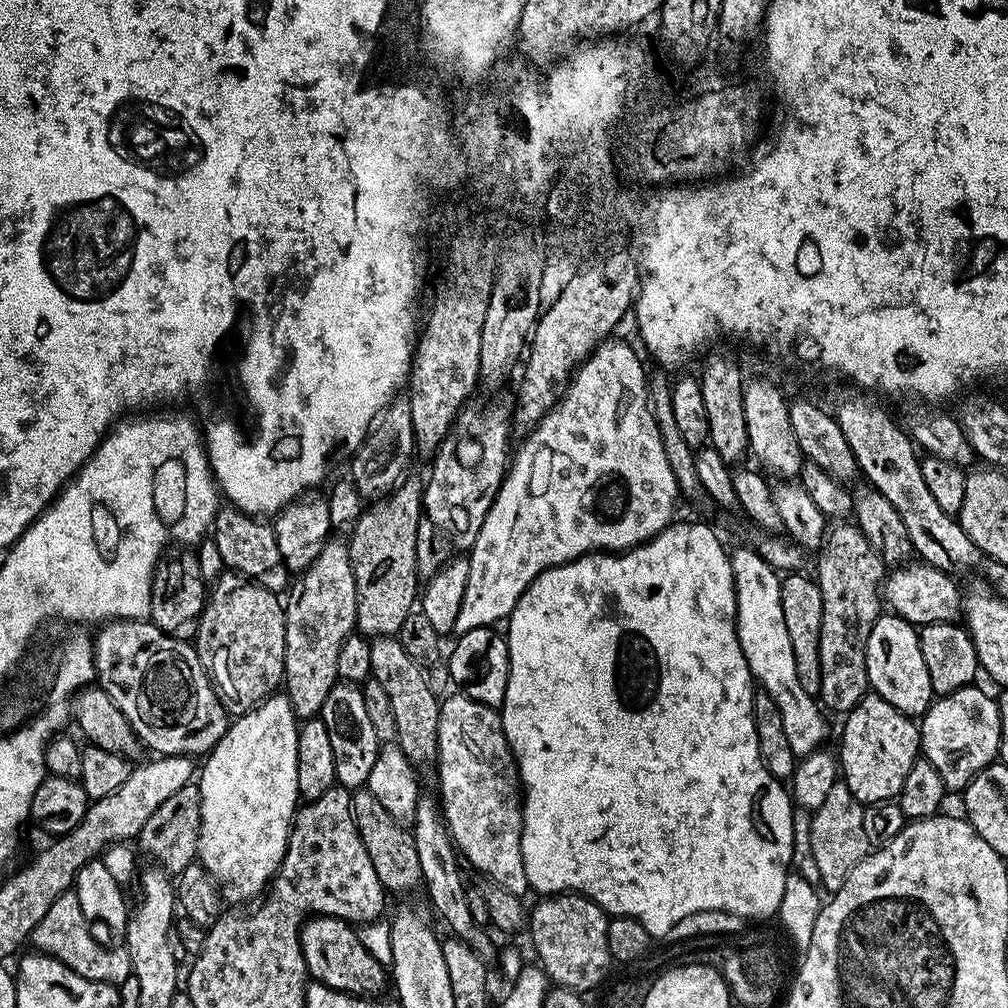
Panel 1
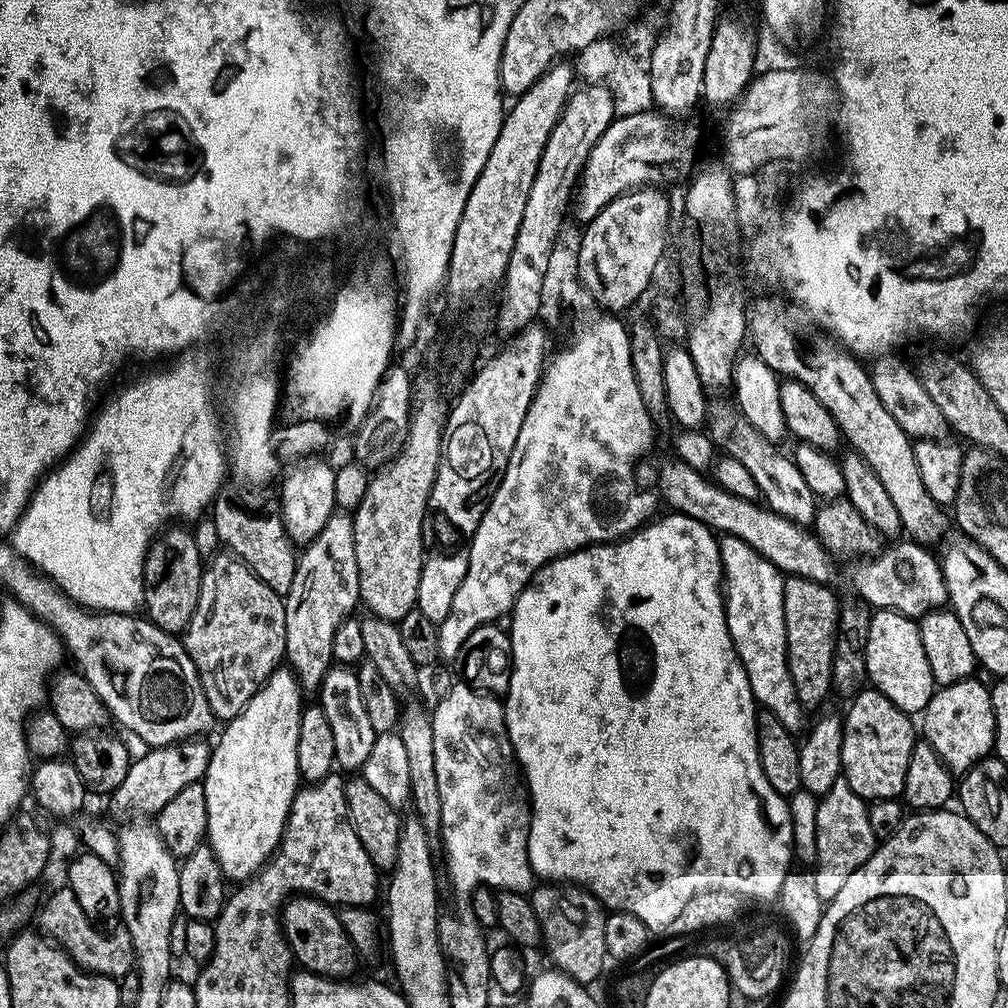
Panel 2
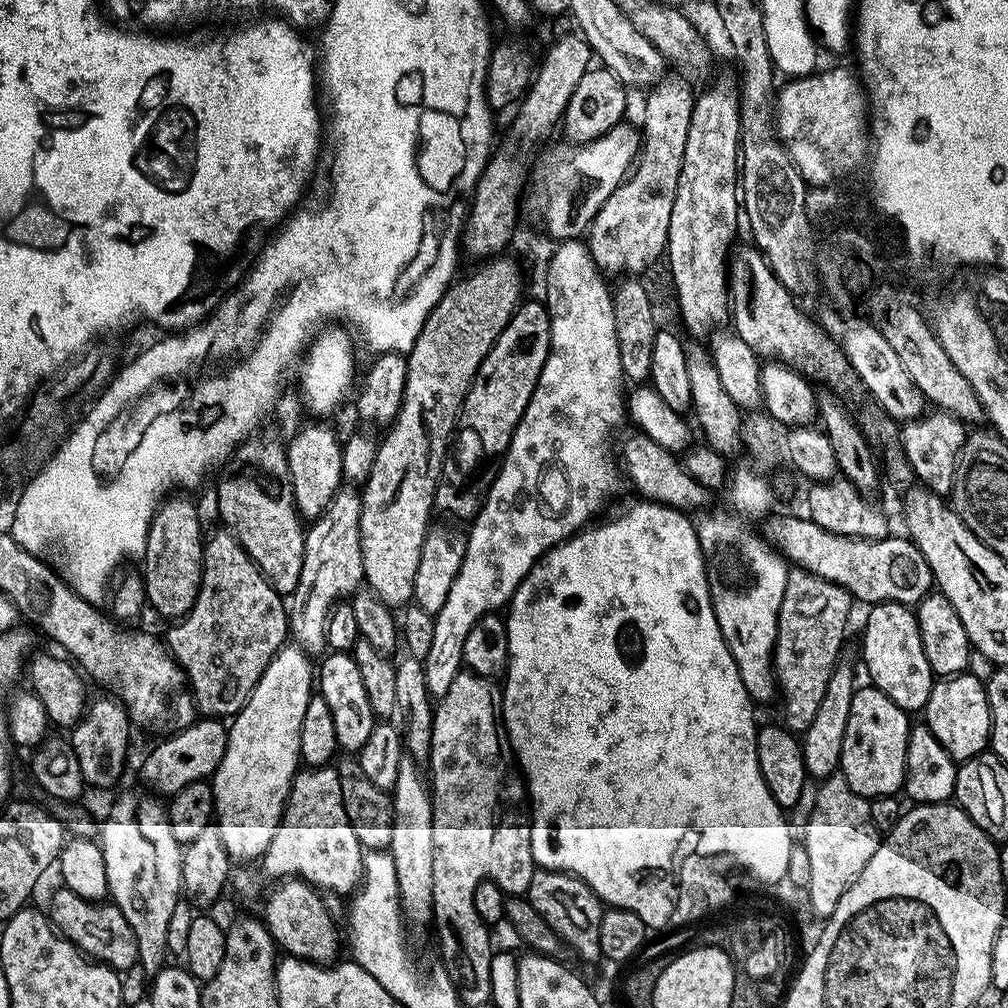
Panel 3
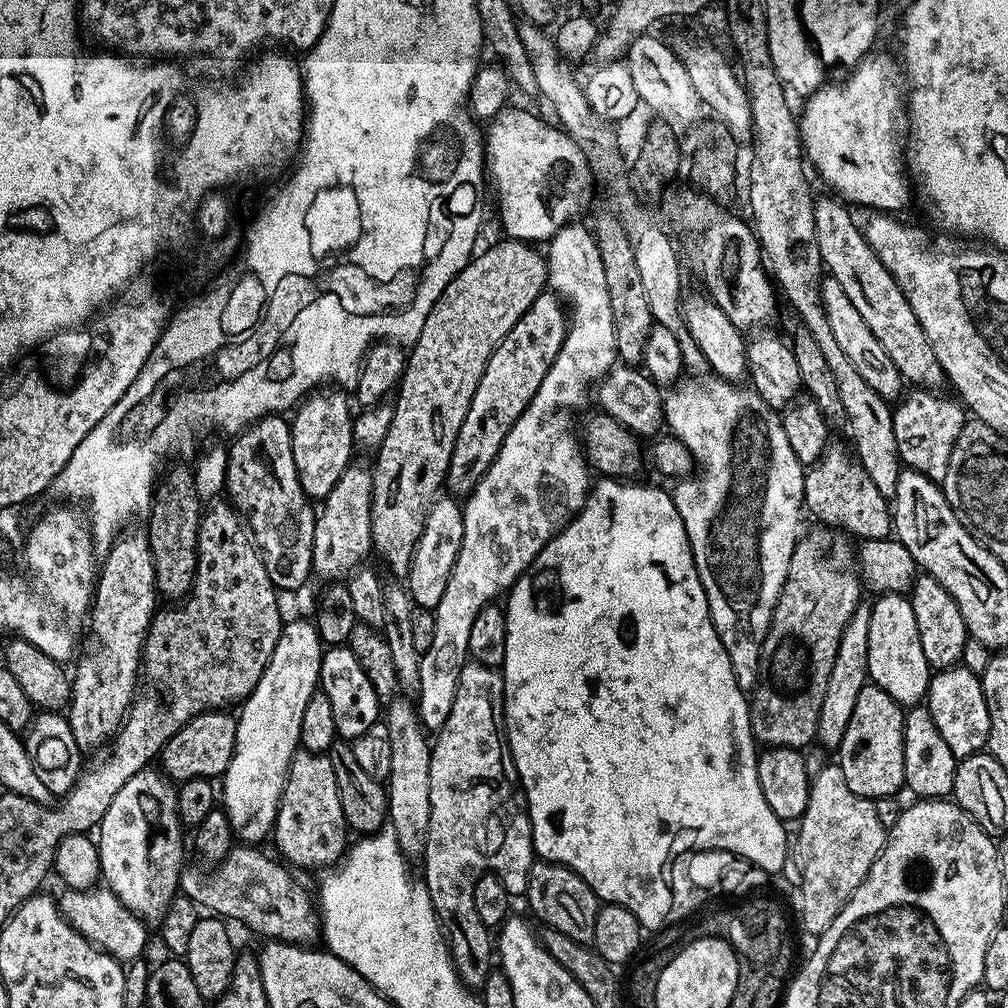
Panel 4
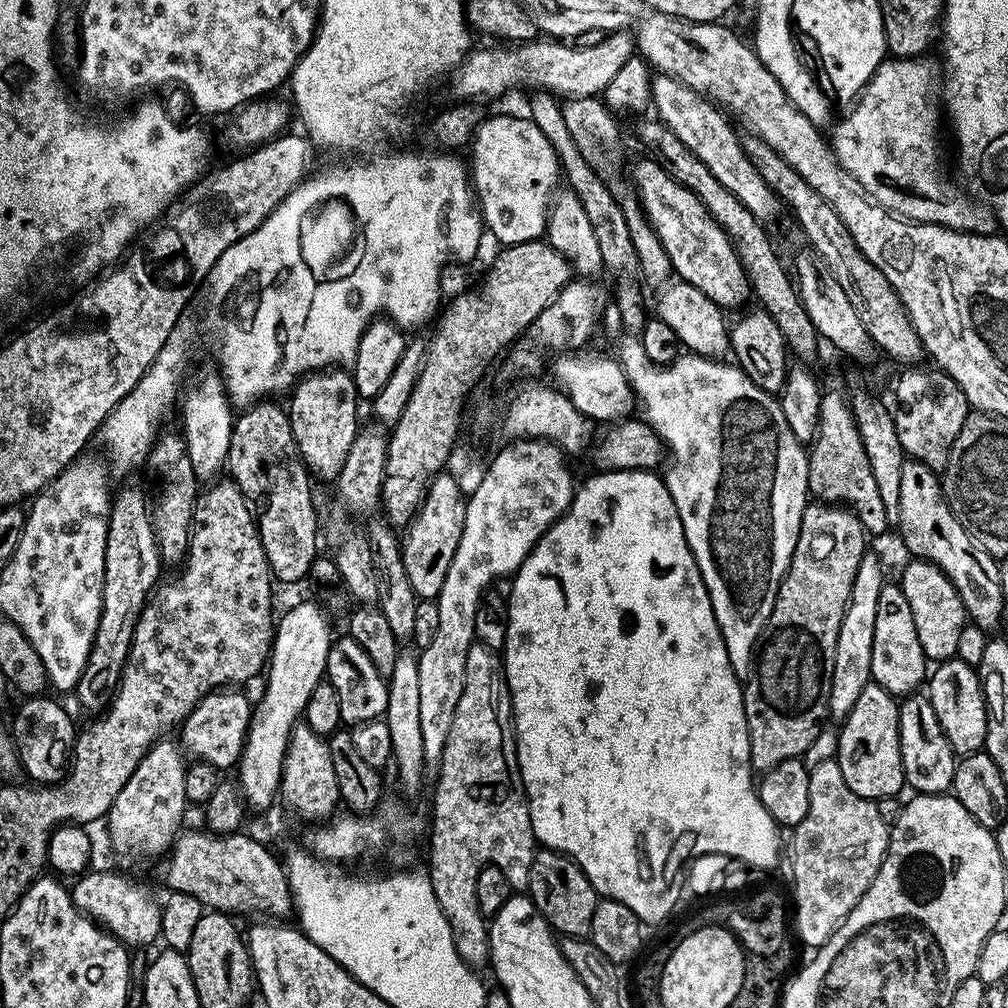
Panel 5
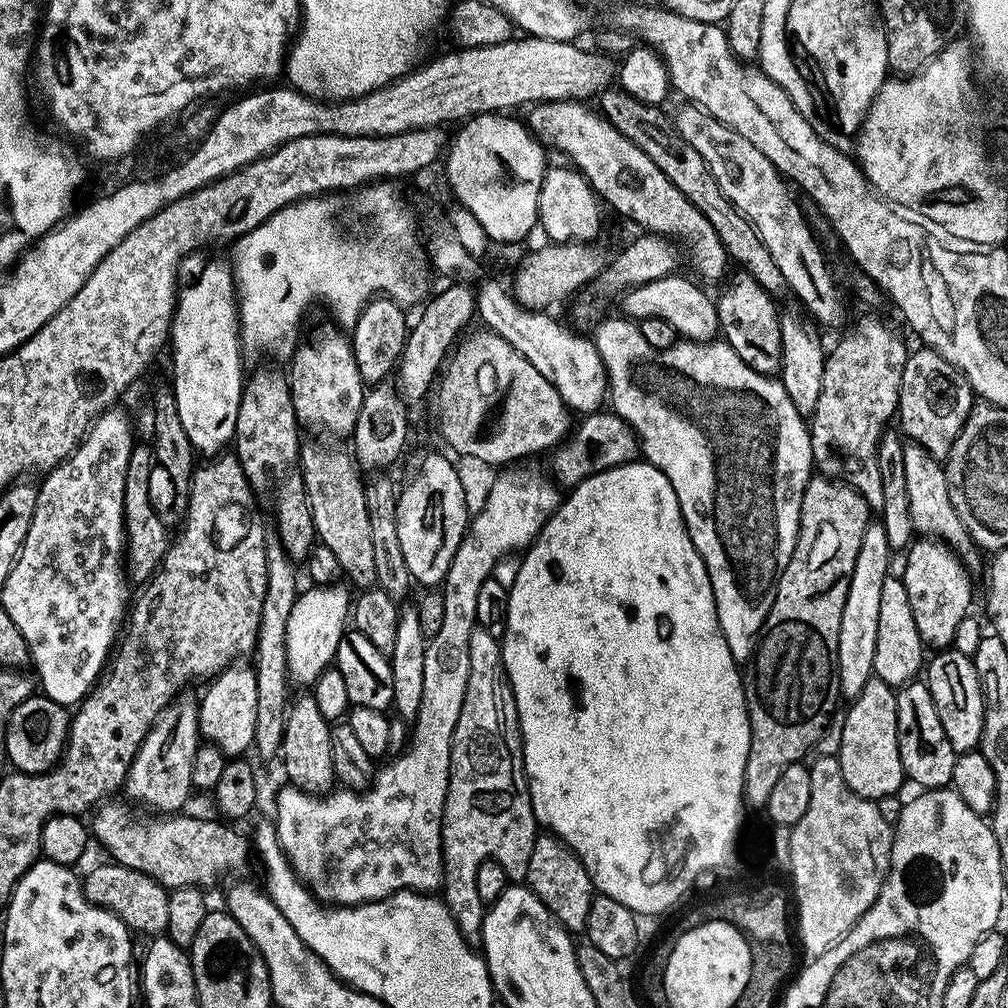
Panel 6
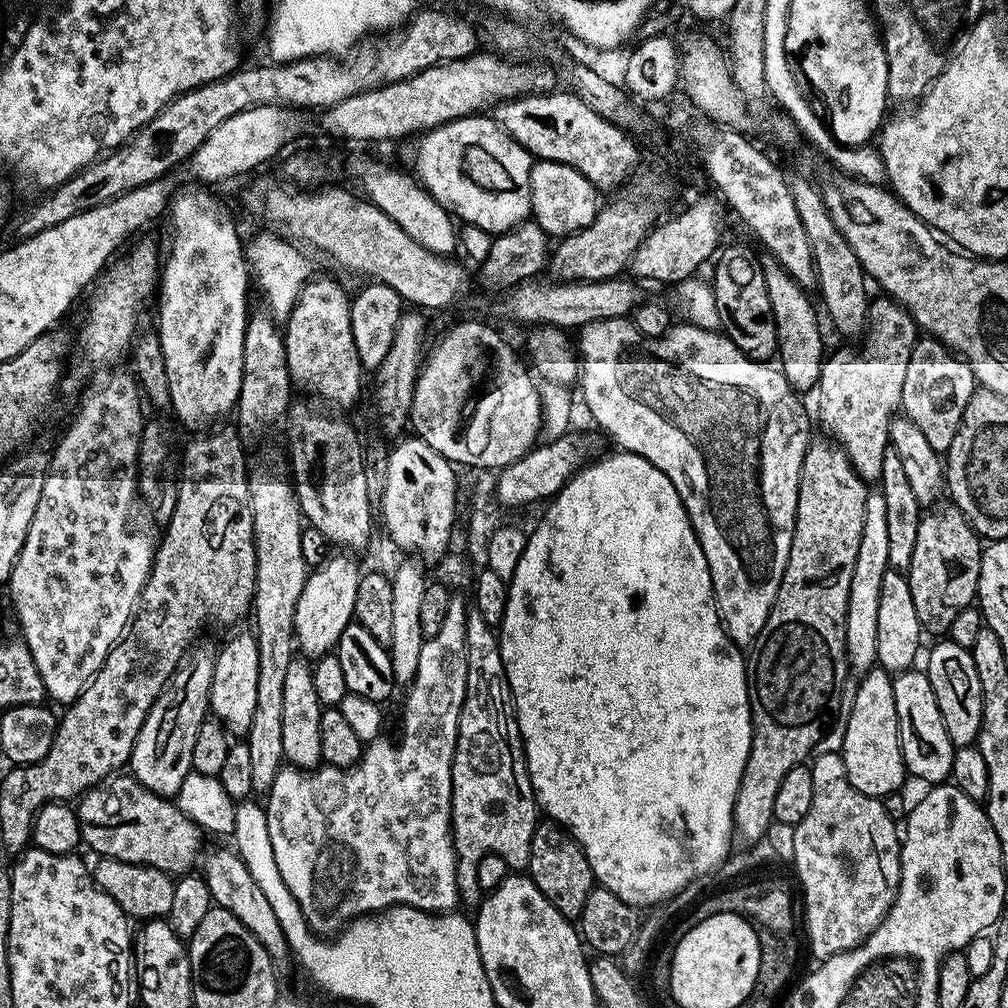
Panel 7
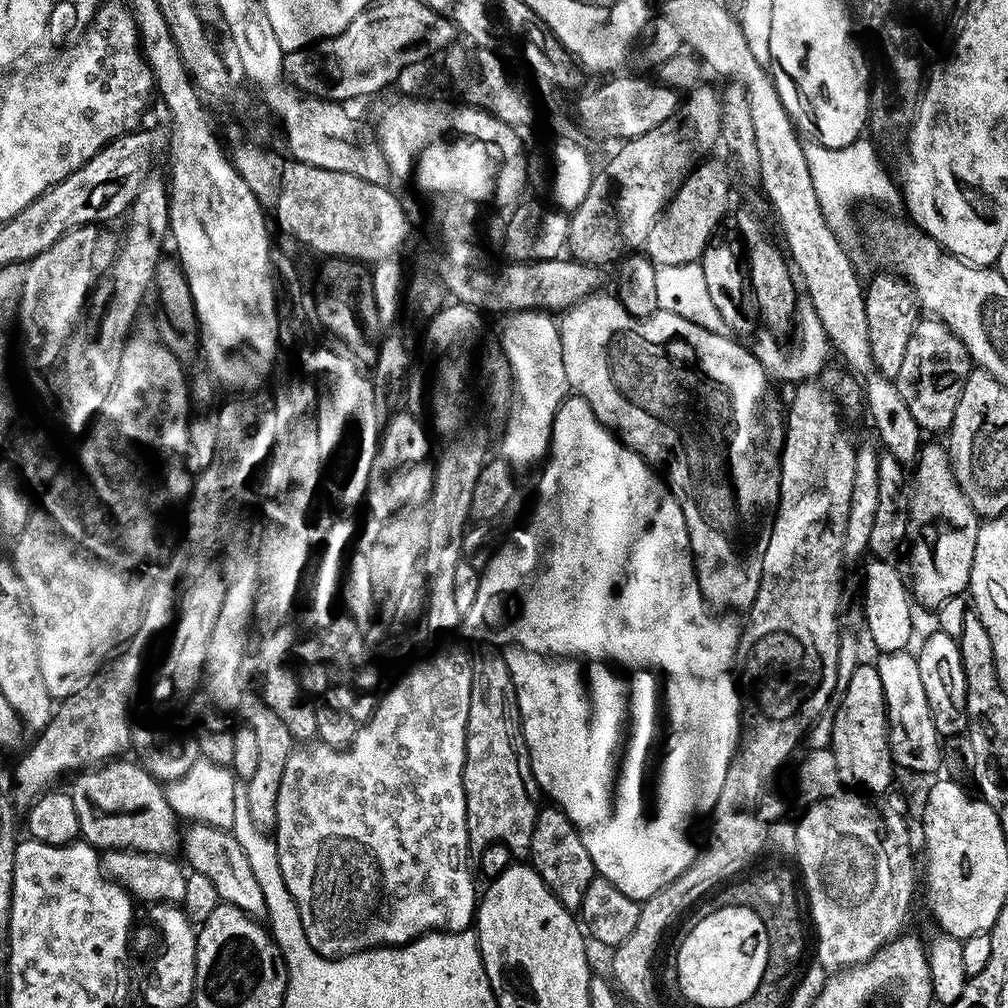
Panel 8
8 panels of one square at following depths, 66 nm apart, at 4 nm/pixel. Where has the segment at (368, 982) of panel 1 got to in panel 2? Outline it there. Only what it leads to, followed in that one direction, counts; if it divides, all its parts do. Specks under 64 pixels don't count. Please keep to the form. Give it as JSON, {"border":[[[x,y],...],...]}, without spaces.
{"border":[[[312,896],[291,897],[282,909],[284,936],[301,969],[329,978],[348,978],[358,963],[358,953],[337,916],[337,909]]]}

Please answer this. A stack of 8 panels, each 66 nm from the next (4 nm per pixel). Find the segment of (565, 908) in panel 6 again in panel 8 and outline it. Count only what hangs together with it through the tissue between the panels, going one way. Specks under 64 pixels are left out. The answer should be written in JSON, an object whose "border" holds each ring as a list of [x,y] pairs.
{"border":[[[541,807],[536,814],[530,864],[540,875],[542,882],[546,882],[550,894],[554,894],[554,898],[558,898],[564,908],[579,910],[582,906],[582,894],[586,894],[586,886],[590,886],[597,870],[594,862],[590,862],[590,854],[586,854],[586,846],[582,846],[582,838],[570,818],[566,818],[560,808],[547,807]]]}

